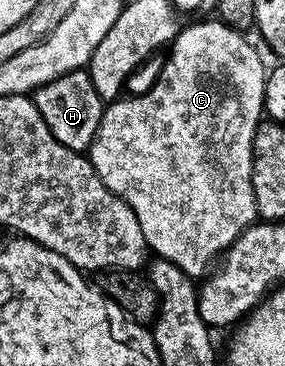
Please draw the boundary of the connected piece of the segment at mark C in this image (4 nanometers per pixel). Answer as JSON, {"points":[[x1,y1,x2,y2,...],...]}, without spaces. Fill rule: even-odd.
{"points":[[203,17,200,23,191,23,188,27,186,24,170,44,171,56,164,61,163,68,160,69,159,76,155,79,155,84,144,95,135,95,132,99,120,97,104,106,101,125,89,148,89,158,93,169,97,169,97,177,101,177,101,181,105,181,109,190,117,197,124,199,129,205,129,209,133,209,148,248,158,258,177,265,177,269,181,269,196,281,202,280,212,270,213,264,222,256,223,252,231,247,233,241,237,241,239,234,257,219,255,194,251,180,251,160,255,131,259,128,265,115,263,102,265,101,269,67,268,64,263,64,258,49,247,38,248,36,244,32,225,25,217,17]]}

